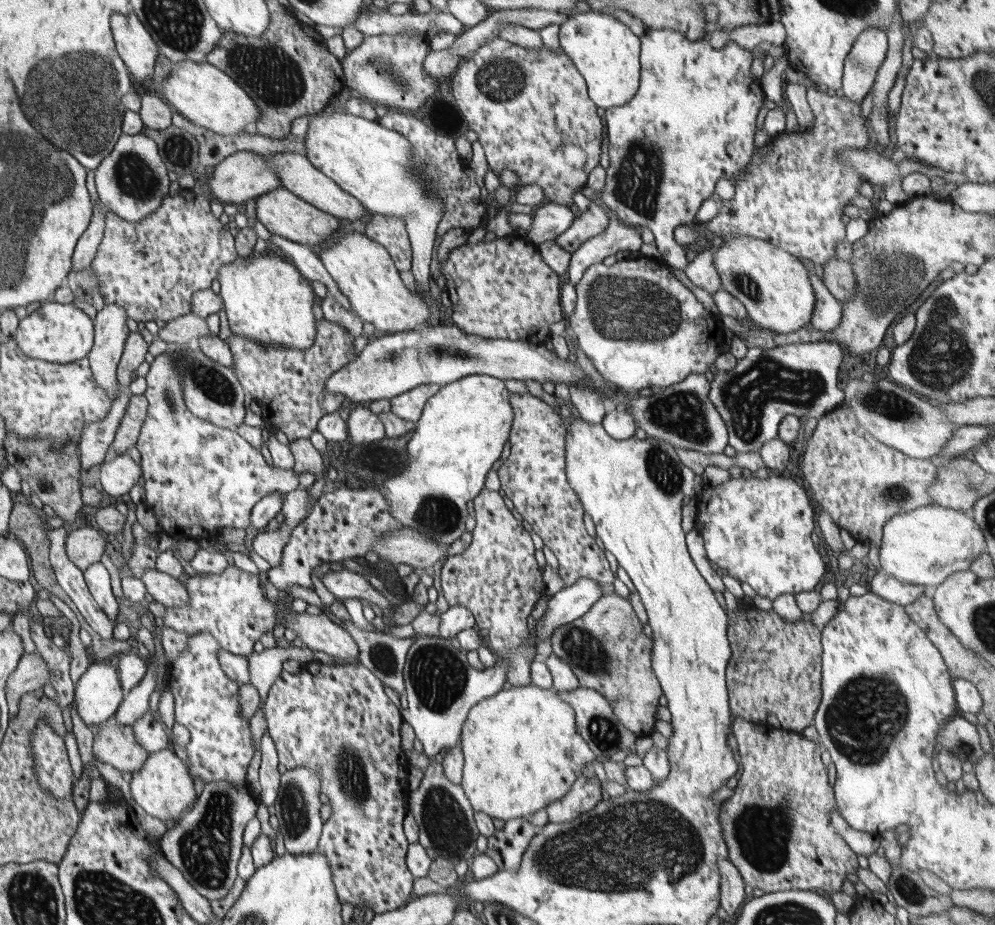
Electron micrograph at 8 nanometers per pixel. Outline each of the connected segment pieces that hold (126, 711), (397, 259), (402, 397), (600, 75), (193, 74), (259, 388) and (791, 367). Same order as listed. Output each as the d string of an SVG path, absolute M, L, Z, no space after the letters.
M155 655L152 656L152 663L148 664L146 675L142 678L140 684L130 690L125 695L120 709L116 713L118 723L132 727L134 723L140 721L145 714L149 712L150 694L156 688L156 668L158 660Z
M372 212L370 215L371 221L366 224L365 236L386 247L398 272L410 271L413 250L402 218L384 217Z
M424 384L404 392L404 394L399 394L390 400L391 411L398 418L418 422L426 401L432 398L440 390L440 387L437 384Z
M592 10L576 12L559 27L560 49L585 78L588 94L597 106L612 109L630 102L640 84L641 38L612 15Z
M183 60L174 63L172 75L162 87L156 83L156 92L184 118L222 136L251 131L261 116L260 107L253 97L229 74L206 61Z
M325 319L317 321L316 339L310 349L296 350L288 349L288 347L276 347L276 345L262 345L252 339L246 339L246 336L234 335L234 333L224 342L228 344L228 348L233 354L233 366L230 368L235 370L247 392L256 398L266 426L270 426L274 430L282 430L290 442L299 438L308 439L317 430L318 421L322 417L336 412L342 406L342 402L346 402L343 394L328 392L325 389L325 380L355 358L352 335L344 327L340 327L337 322Z
M830 342L797 343L778 347L750 348L732 370L713 369L709 374L709 401L728 427L729 444L737 453L759 452L765 442L779 438L780 421L788 414L822 418L843 402L843 390L836 387L838 371L846 349Z

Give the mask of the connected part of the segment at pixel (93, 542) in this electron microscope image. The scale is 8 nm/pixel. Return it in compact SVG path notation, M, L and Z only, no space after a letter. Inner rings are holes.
M91 526L69 532L66 542L68 558L83 571L95 562L100 562L106 550L106 540L98 529Z

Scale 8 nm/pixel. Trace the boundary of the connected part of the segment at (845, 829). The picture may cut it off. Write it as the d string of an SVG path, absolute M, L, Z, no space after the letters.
M837 809L830 810L830 823L857 855L861 854L868 857L870 854L874 854L878 850L878 847L880 847L881 841L878 835L854 830L840 816Z

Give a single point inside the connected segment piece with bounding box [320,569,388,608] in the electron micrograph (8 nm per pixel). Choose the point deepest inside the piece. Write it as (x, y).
(343, 584)

